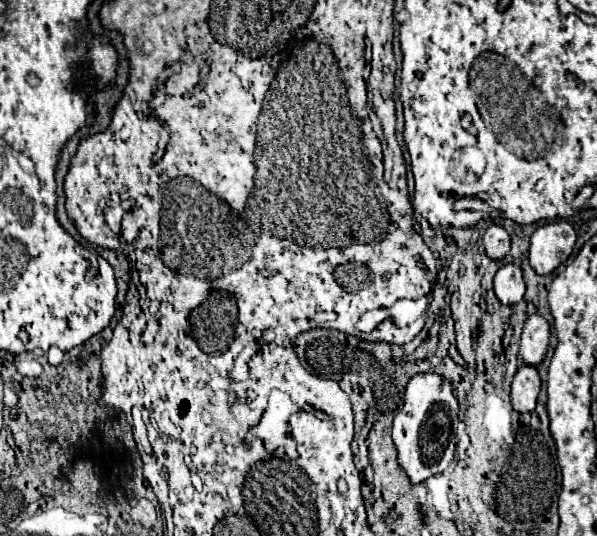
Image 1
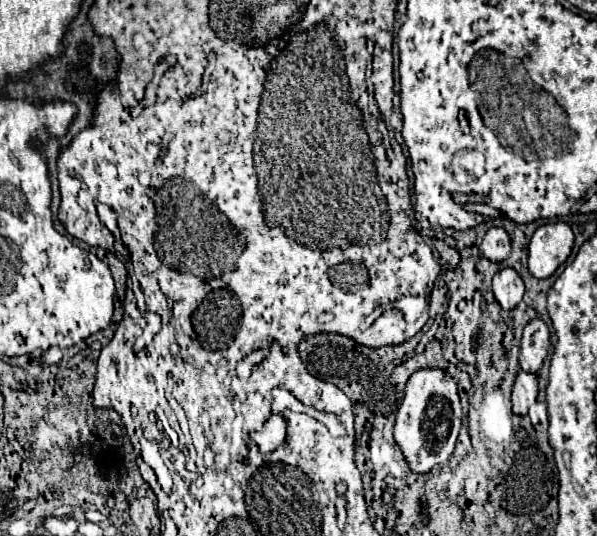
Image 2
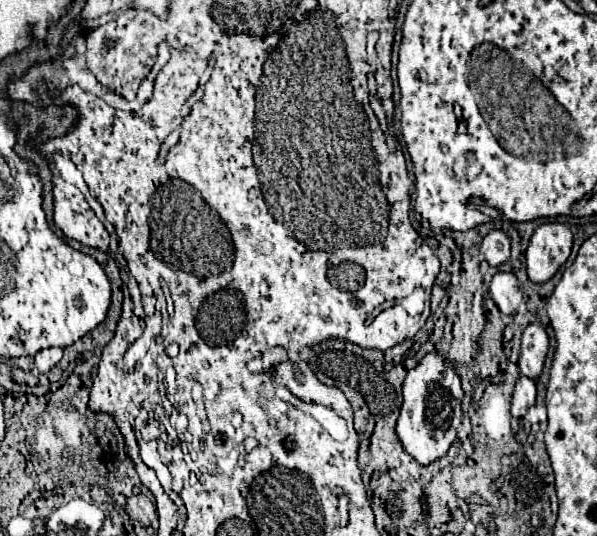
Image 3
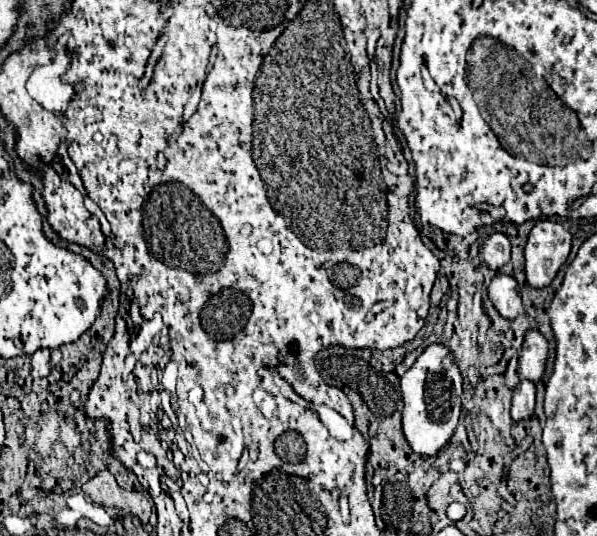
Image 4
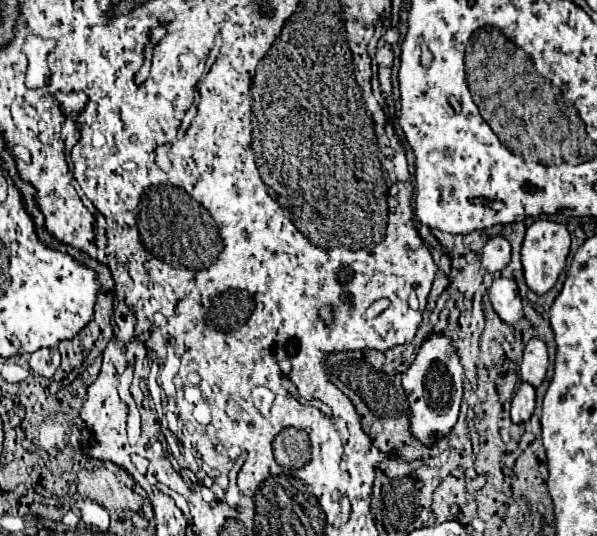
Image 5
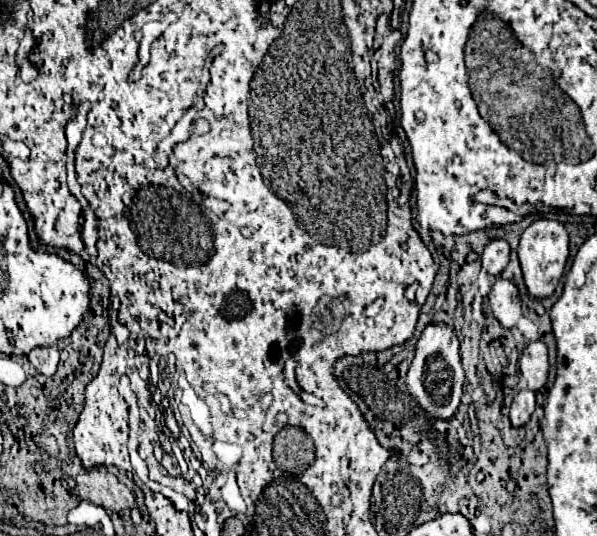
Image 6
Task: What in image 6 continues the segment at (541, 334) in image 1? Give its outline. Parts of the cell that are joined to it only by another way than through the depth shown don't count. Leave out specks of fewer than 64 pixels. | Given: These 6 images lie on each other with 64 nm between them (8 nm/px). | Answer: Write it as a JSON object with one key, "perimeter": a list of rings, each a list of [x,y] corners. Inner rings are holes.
{"perimeter":[[[540,340],[530,342],[520,356],[518,368],[520,368],[520,378],[526,382],[526,386],[530,390],[540,390],[548,380],[548,368],[550,368],[546,344]]]}

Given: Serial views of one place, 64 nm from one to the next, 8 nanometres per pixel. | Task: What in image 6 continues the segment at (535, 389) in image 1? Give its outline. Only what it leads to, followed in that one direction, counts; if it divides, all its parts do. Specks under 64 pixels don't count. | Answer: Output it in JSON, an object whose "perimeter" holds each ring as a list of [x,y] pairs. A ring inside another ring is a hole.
{"perimeter":[[[520,390],[510,406],[510,422],[512,426],[524,426],[534,412],[534,392],[532,390]]]}

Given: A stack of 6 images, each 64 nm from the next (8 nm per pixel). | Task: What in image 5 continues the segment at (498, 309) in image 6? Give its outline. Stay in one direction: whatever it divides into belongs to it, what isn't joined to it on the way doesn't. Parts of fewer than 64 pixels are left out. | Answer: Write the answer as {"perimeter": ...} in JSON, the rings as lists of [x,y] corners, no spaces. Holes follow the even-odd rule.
{"perimeter":[[[496,276],[488,290],[490,302],[496,310],[496,314],[506,322],[506,324],[516,324],[524,314],[522,314],[522,298],[518,294],[518,286],[514,280]]]}

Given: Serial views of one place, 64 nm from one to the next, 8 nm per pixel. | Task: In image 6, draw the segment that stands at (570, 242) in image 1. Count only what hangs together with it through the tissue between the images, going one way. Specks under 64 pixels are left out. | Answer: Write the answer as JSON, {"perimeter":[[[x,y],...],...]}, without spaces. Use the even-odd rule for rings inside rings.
{"perimeter":[[[546,218],[534,220],[524,230],[524,234],[520,238],[518,258],[520,258],[520,266],[524,272],[524,282],[526,282],[528,292],[536,298],[550,296],[556,290],[556,286],[564,274],[566,260],[568,260],[568,232],[566,232],[566,228],[556,220],[546,220]]]}

